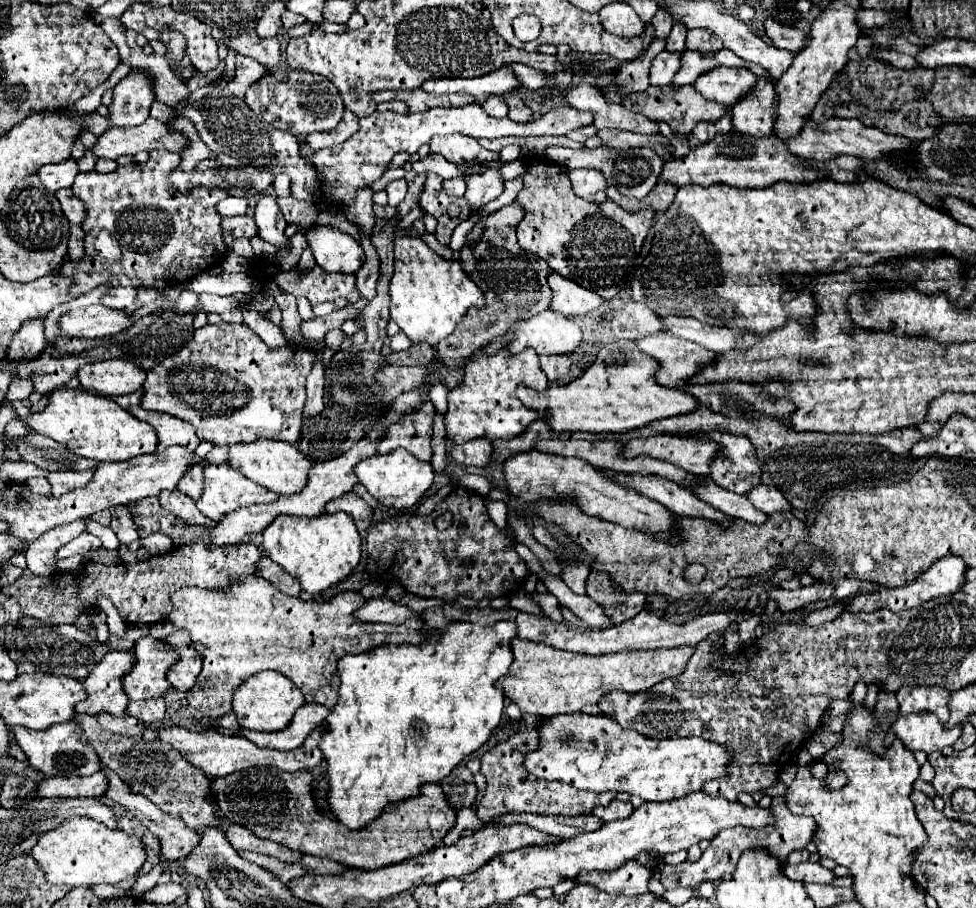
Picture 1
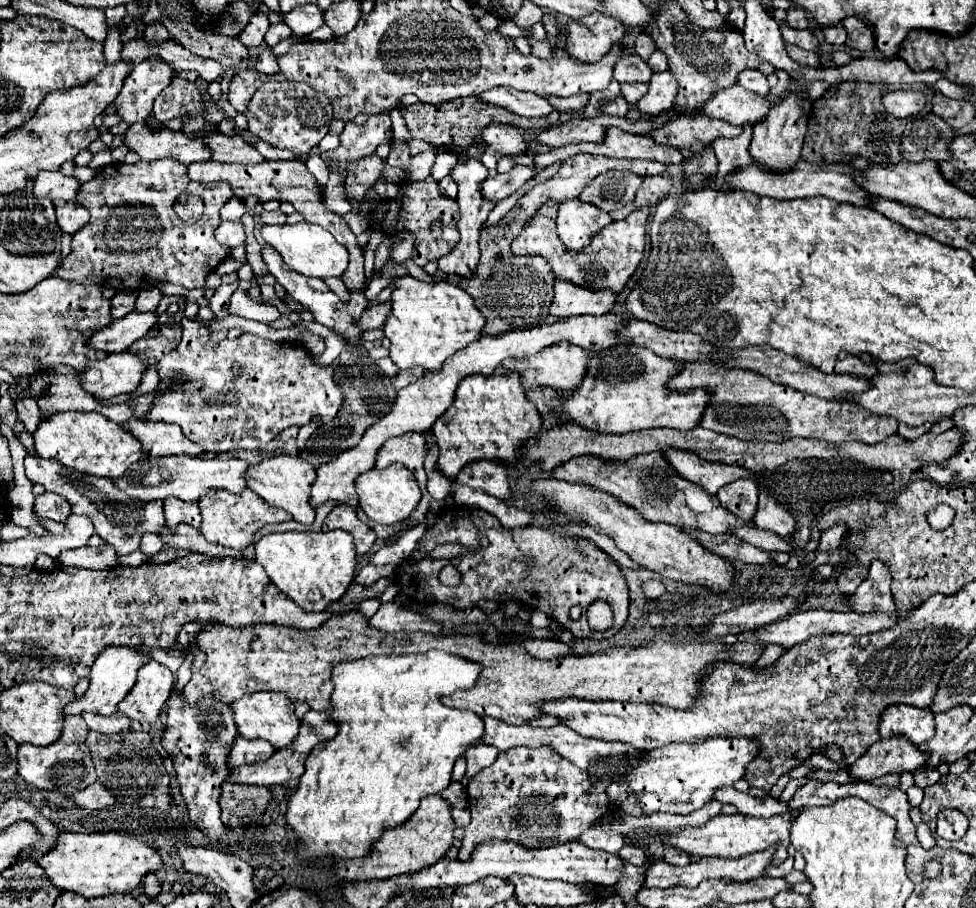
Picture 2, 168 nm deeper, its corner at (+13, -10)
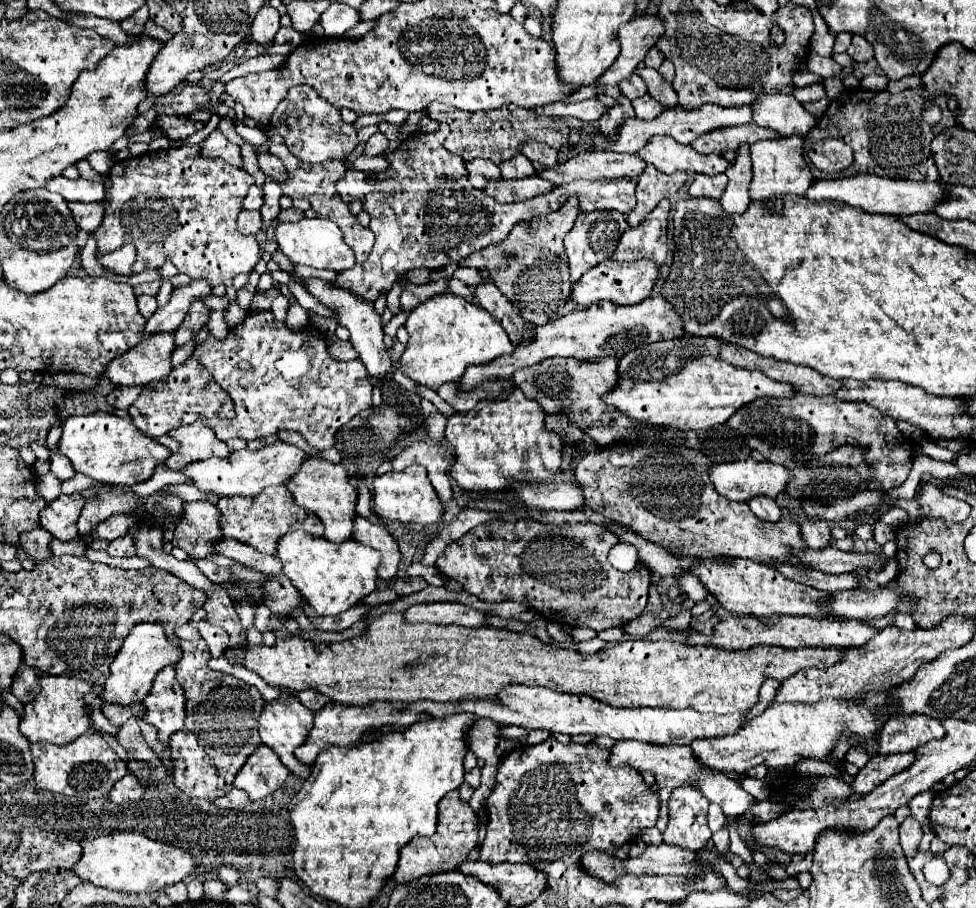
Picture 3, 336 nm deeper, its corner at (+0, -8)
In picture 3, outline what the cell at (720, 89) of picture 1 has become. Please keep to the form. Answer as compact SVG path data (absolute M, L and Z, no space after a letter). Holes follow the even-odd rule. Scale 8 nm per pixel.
M761 94L753 102L753 122L777 130L781 136L805 136L817 126L815 116L791 94Z

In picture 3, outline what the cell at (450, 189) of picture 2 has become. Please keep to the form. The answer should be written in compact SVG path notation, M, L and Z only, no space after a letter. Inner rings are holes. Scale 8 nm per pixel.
M471 160L467 162L467 172L469 172L469 182L475 186L475 188L485 188L485 182L489 178L501 178L501 170L497 164L489 162L489 160Z

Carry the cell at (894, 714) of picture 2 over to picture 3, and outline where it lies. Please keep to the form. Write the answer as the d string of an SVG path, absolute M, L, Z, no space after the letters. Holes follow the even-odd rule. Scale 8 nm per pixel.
M913 714L913 716L907 716L907 718L903 718L903 716L891 718L891 720L883 726L883 730L881 730L879 738L877 738L877 754L913 752L915 748L923 746L925 742L929 742L929 740L933 740L933 738L943 738L943 736L945 736L945 730L943 730L941 722L935 720L935 718L927 718L927 716L923 716L923 714Z

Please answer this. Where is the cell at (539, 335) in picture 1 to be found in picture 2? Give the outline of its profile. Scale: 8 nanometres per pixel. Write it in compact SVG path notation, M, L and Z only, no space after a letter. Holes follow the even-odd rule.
M562 340L560 344L550 344L548 348L542 348L536 356L520 360L516 370L520 370L524 384L574 390L582 382L586 364L588 358L584 350Z

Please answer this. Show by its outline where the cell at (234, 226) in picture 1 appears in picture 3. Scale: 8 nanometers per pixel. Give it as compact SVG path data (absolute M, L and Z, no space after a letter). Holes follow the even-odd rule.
M241 210L239 218L237 218L237 228L241 230L241 234L251 234L255 236L263 226L263 218L259 210Z

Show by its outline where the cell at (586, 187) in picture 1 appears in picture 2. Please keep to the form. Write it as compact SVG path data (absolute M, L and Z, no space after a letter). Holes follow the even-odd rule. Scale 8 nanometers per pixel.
M580 198L564 200L564 204L560 204L556 220L558 236L568 250L580 250L610 222L612 218L604 210L596 208L594 204L582 202Z

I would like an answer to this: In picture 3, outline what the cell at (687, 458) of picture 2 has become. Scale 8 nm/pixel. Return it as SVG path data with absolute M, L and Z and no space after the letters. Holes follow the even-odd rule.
M753 458L747 460L735 460L735 462L725 462L725 464L717 464L709 470L709 476L713 478L715 490L729 500L743 500L749 502L749 498L755 496L767 496L767 498L777 498L779 494L787 492L787 484L791 480L791 474L785 466L779 464L771 464L767 460L755 462Z

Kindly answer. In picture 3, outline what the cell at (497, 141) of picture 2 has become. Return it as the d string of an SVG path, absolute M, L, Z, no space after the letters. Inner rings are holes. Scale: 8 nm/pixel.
M527 142L527 144L523 144L521 152L531 160L533 168L537 172L543 172L543 170L559 164L559 152L541 142Z

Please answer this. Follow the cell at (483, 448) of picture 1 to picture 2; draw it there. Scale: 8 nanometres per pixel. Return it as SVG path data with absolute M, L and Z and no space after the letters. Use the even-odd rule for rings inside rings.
M476 460L472 464L466 464L460 470L460 474L454 478L452 486L457 484L458 486L470 486L474 490L482 490L500 500L510 498L506 466L494 464L492 460Z

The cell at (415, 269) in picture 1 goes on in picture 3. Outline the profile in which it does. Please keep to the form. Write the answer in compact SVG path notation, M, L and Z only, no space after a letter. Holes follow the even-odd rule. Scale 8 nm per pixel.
M447 292L429 298L427 302L419 304L407 318L405 322L407 332L409 332L409 342L407 350L401 356L401 372L409 376L413 382L427 386L431 390L437 390L445 382L459 382L467 366L479 366L479 364L489 364L491 360L503 356L503 354L513 354L515 346L509 342L505 336L505 330L481 308L475 304L465 302L463 298Z

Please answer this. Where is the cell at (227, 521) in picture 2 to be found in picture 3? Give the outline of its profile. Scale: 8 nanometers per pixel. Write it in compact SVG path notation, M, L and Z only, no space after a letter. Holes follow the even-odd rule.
M269 486L257 496L233 496L233 498L221 498L217 502L217 508L221 510L221 530L225 538L233 538L239 542L245 542L253 546L255 550L263 554L275 554L277 552L277 542L291 530L307 530L313 536L323 536L323 522L305 508L297 506L293 502L293 496L289 494L287 486Z

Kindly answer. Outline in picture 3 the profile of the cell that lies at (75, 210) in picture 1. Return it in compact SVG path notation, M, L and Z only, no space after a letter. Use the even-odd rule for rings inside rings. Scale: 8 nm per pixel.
M69 202L69 210L81 230L95 232L97 226L103 222L103 206L101 204L83 204L83 202Z

